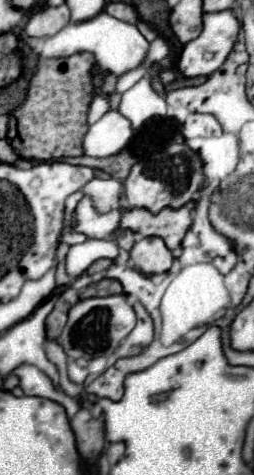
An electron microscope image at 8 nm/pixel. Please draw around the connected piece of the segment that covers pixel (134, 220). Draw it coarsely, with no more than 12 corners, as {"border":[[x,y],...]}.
{"border":[[127,209],[119,229],[161,237],[169,249],[181,245],[191,211]]}

